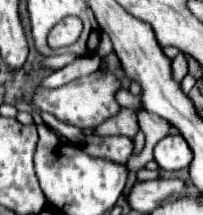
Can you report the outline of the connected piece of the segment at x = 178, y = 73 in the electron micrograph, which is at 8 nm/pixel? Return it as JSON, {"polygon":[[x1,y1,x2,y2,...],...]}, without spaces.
{"polygon":[[177,54,173,58,173,78,175,80,183,80,183,76,187,74,187,60,183,54]]}

